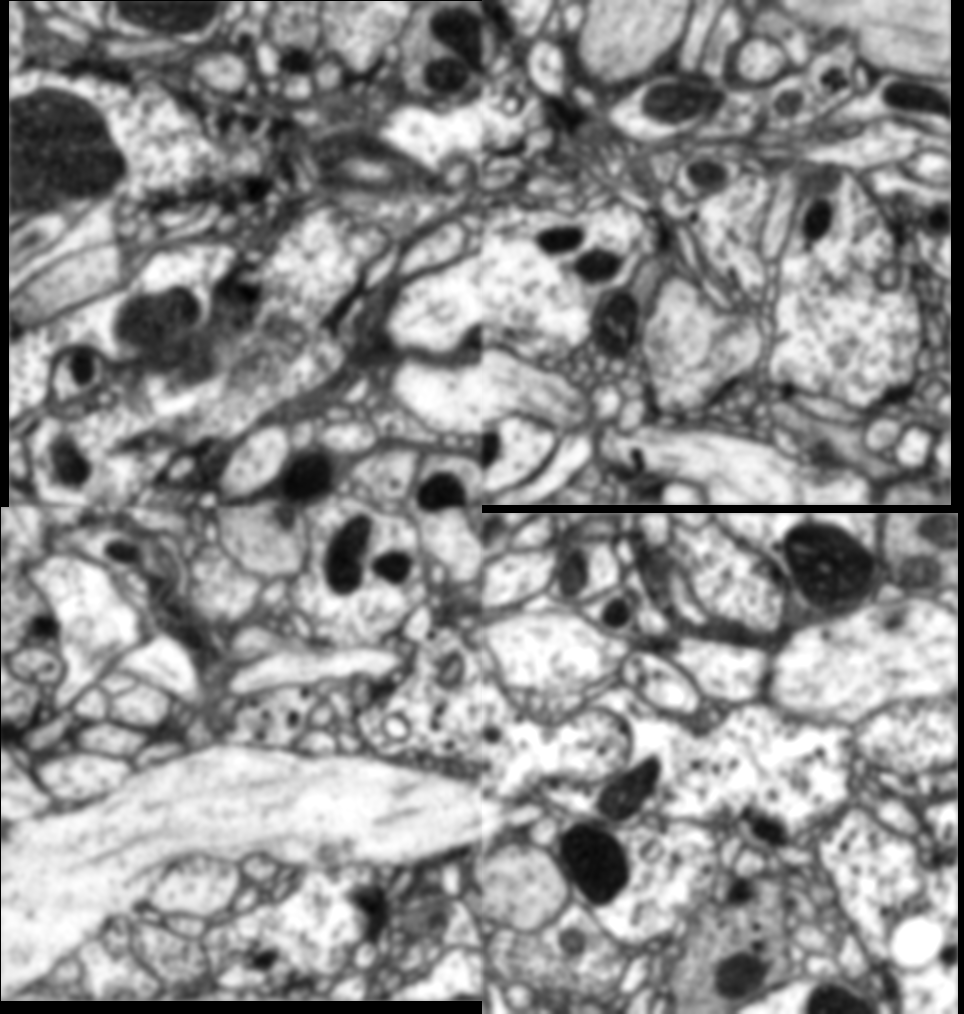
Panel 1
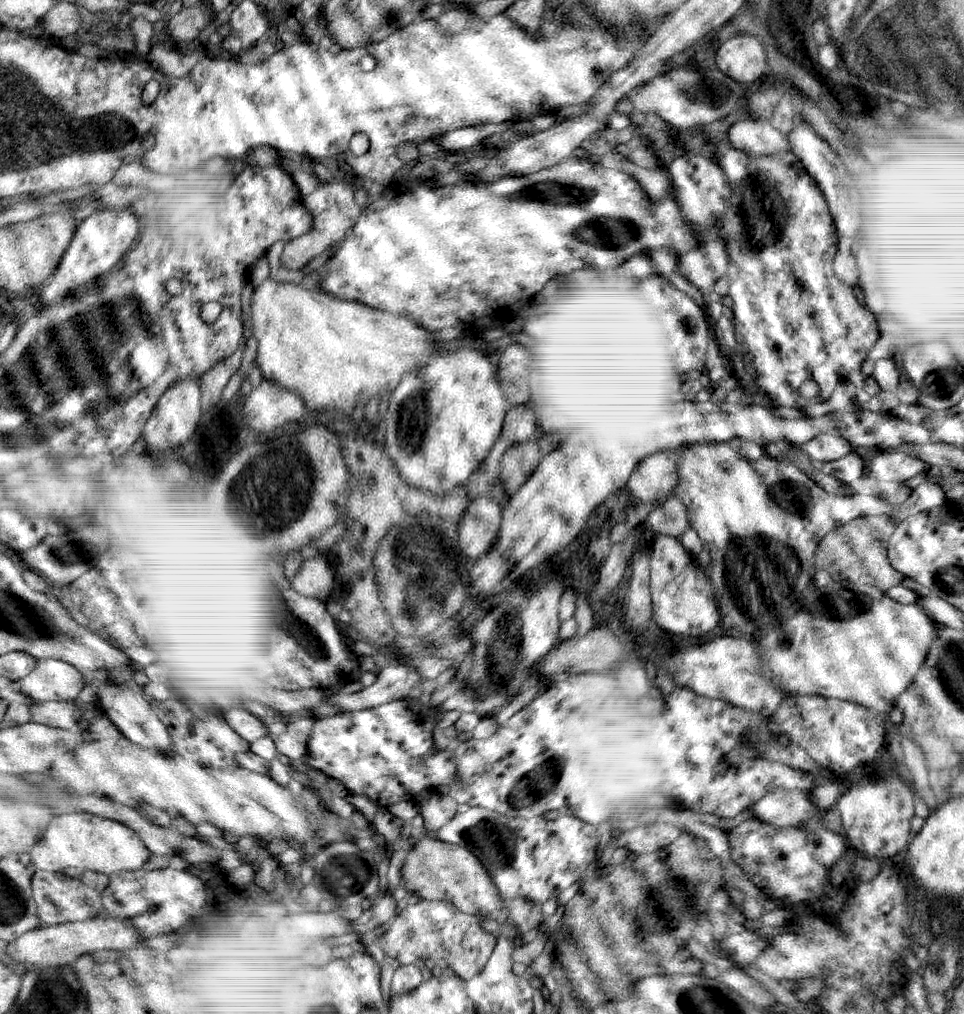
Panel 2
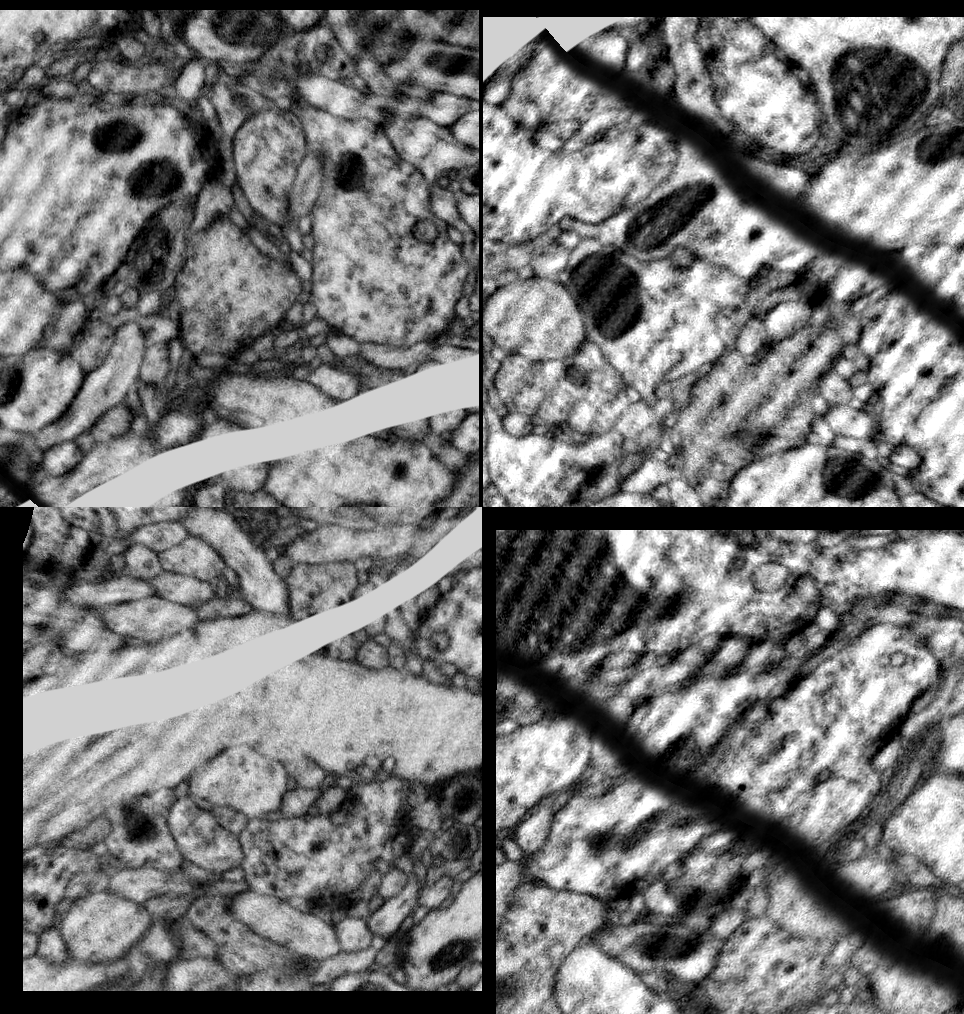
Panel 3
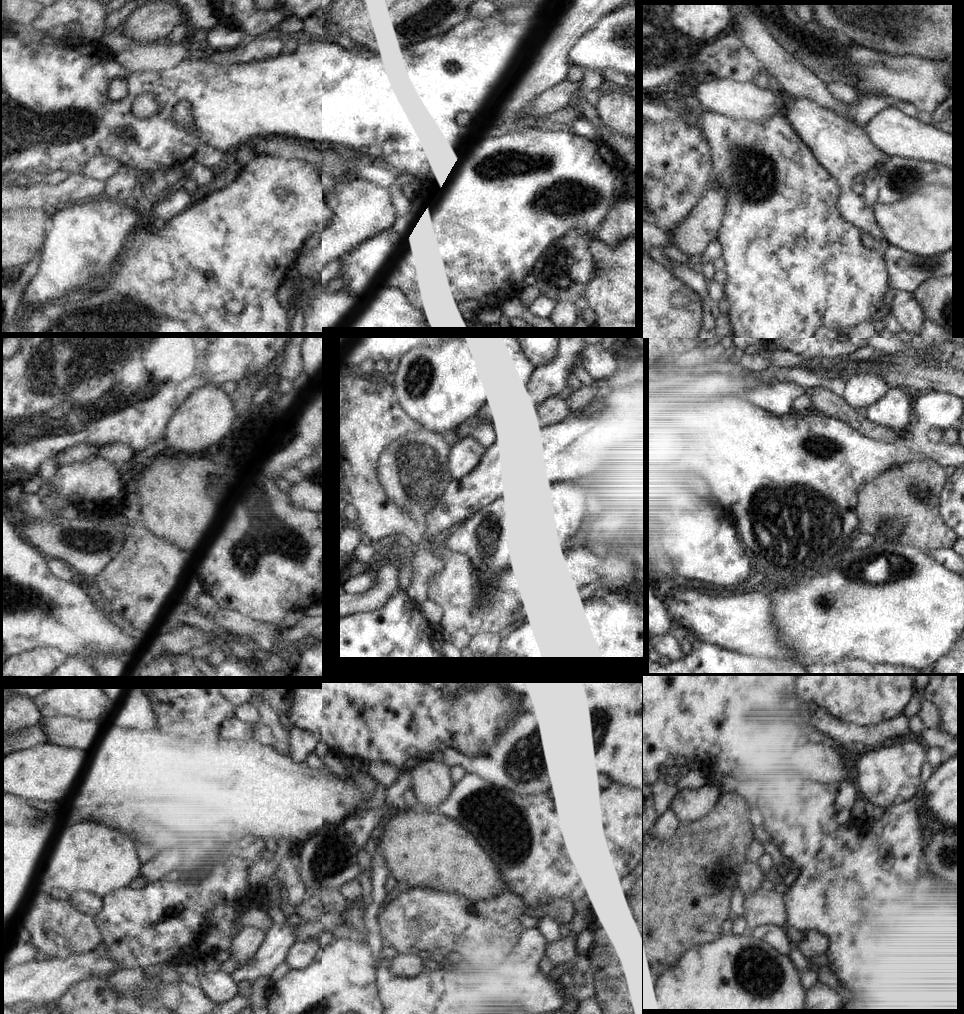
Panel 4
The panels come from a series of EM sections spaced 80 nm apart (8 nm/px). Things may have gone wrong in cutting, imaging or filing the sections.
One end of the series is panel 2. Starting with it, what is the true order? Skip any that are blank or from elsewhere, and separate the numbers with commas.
2, 4, 3, 1

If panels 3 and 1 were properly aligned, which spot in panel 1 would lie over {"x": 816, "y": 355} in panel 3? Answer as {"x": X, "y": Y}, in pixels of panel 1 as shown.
{"x": 786, "y": 884}

